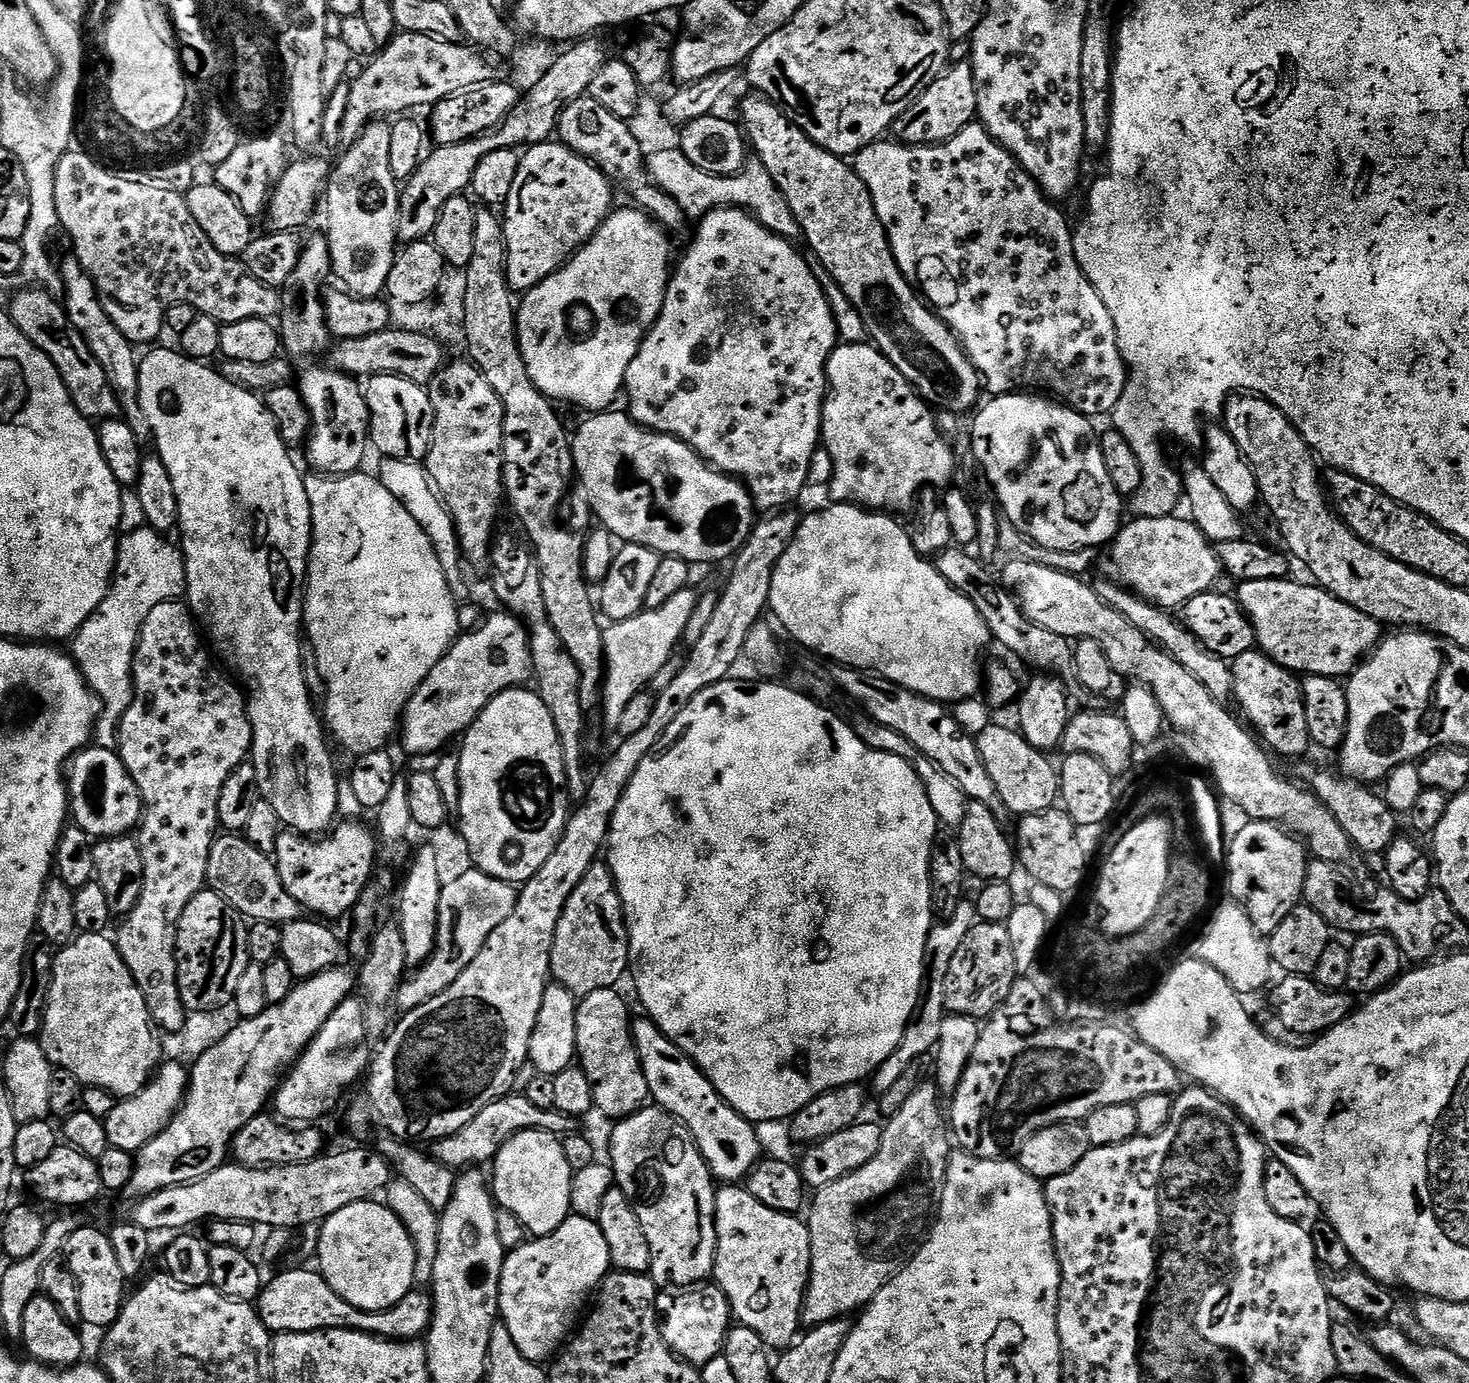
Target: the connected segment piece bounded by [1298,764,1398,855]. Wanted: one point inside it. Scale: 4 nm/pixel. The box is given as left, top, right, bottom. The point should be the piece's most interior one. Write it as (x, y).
(1371, 826)

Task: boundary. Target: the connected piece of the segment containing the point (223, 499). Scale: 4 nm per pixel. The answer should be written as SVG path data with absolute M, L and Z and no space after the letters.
M153 347L148 357L139 361L139 376L137 378L140 387L141 409L153 427L154 448L158 453L160 461L170 470L170 482L174 482L174 494L178 498L178 514L180 522L178 525L179 535L184 535L182 551L185 560L185 572L188 579L186 603L192 610L193 616L202 625L215 655L229 669L240 675L239 683L246 693L248 701L248 717L252 727L252 751L250 763L256 771L256 786L259 795L272 807L274 814L278 814L281 825L285 829L297 834L303 834L309 838L317 834L324 834L337 823L338 813L338 786L340 780L336 776L336 764L332 761L332 752L328 749L329 737L326 735L325 725L318 715L318 708L314 703L314 697L306 686L306 648L302 643L302 629L304 628L304 585L308 582L308 555L312 549L312 511L310 510L310 498L306 498L306 486L302 472L296 469L292 461L289 445L285 444L280 436L278 426L274 422L274 414L264 405L263 399L257 393L243 388L241 384L235 384L228 380L219 371L216 372L207 363L199 360L191 360L179 350L171 352L168 348Z

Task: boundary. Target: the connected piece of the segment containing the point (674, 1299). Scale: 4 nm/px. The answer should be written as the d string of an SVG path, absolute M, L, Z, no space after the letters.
M705 1282L676 1291L664 1290L656 1297L660 1318L660 1333L670 1351L693 1366L703 1366L710 1358L721 1355L724 1342L733 1323L732 1308L726 1294L715 1283Z

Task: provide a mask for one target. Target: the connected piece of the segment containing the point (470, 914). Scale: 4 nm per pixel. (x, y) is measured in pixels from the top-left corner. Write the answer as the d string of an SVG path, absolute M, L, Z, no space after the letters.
M471 870L454 882L444 886L442 898L438 902L438 934L436 935L436 948L432 951L432 957L415 969L416 972L407 977L396 989L394 1004L400 1010L417 1008L425 1004L430 998L442 994L474 958L486 946L486 938L514 914L517 889L513 885L502 882L493 876L487 876L479 870Z

